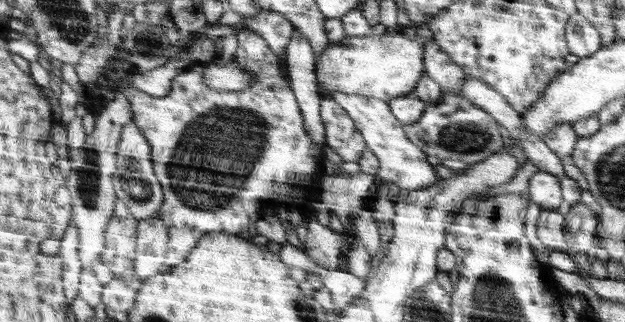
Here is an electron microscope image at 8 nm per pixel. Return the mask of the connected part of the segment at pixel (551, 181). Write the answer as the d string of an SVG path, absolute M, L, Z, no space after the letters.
M538 171L530 180L528 180L529 200L538 204L541 210L558 209L562 204L562 179L546 171Z

